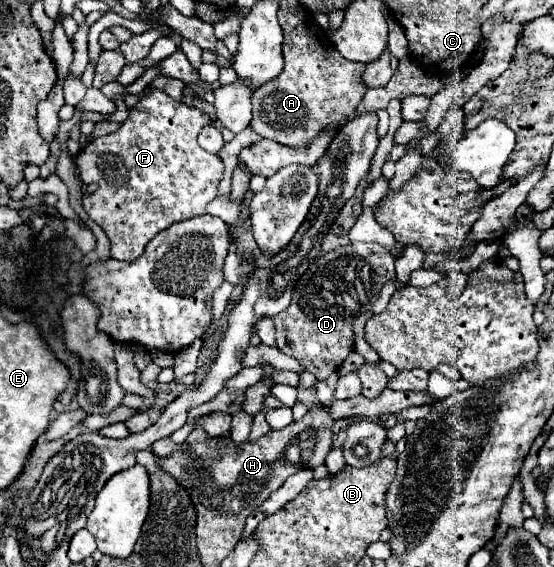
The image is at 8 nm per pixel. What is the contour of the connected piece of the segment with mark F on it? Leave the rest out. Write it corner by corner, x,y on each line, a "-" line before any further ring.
145,88
145,92
147,92
147,96
145,96
133,110
129,110
129,118
121,124
121,128
119,128
115,134
107,134
107,136
95,138
95,140
89,142
85,148
81,148
79,154
77,154
79,180
81,180
83,184
95,184
95,186
97,186
95,192
83,196
83,208
85,208
85,212
89,214
89,218
95,220
95,222
105,230
107,238
111,240
111,258
115,258
115,260
135,260
135,258
139,258
139,256
143,254
147,242
149,242
155,234
159,234
161,230
169,228
169,226
175,224
175,222
181,222
181,220
187,220
187,218
205,214
205,208
207,208
207,204
217,196
217,184
219,184
219,180
223,178
223,162
221,162
221,158
215,156
215,154
205,152
205,150
197,144
197,134
199,134
199,130
201,130
203,126
207,126
209,122
213,122
213,120
211,120
207,114
203,114
201,110
195,110
195,108
189,108
189,106
185,106
185,104
175,102
173,98
169,98
169,96
167,96
165,92
161,92
161,90
149,92
149,88

